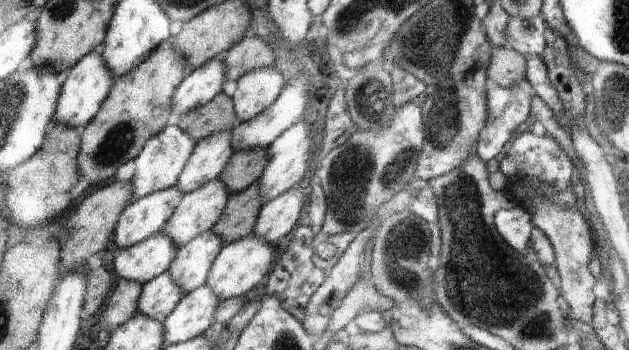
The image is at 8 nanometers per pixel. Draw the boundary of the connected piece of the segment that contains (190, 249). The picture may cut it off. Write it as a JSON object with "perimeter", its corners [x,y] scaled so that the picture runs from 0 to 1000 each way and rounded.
{"perimeter":[[[337,654],[315,669],[300,697],[281,706],[280,734],[266,777],[270,777],[293,840],[307,837],[328,811],[353,706],[353,680],[340,669]]]}

